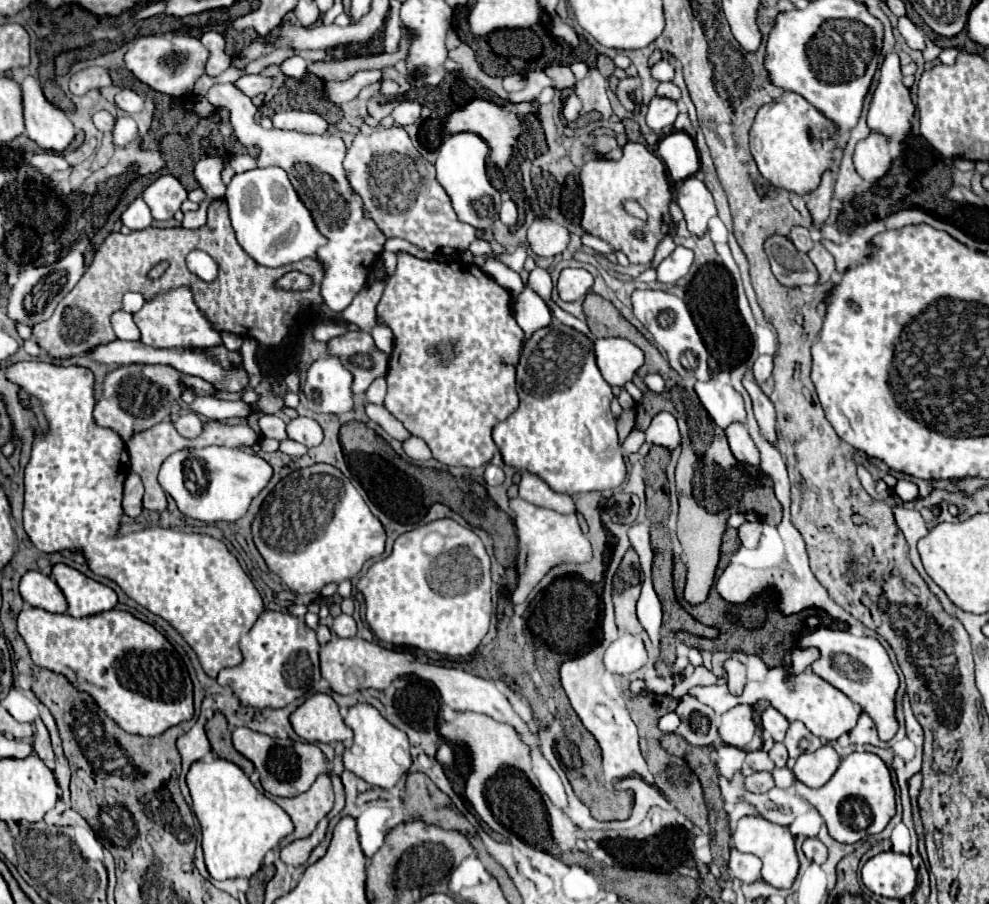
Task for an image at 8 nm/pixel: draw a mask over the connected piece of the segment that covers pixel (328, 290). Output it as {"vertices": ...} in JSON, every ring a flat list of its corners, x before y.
{"vertices":[[216,84,208,90,206,98,214,106,224,106,230,110,230,124,242,146,256,146,260,150,256,158,258,168,280,166,282,170,286,170,294,190,312,212,318,230,328,238,328,244,320,246,314,254,324,264,324,278,320,286,322,300,330,310,342,312,366,286,370,270,384,252,384,244,388,240,376,226,376,222,364,216,364,202,350,186,350,180,342,166,342,160,346,156,344,140,340,136,308,136,276,128,264,130,256,122,258,108,234,84]]}

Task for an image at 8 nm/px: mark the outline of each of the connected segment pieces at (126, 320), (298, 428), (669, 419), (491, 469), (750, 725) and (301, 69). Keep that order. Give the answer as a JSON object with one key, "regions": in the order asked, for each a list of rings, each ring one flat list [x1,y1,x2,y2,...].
{"regions":[[[118,310,118,314,114,314,114,318,112,318,112,326,114,326,114,332,120,340,132,340,132,342,140,340,140,330,134,324,132,314]],[[298,416,298,418,290,420,290,424,286,426,286,432,288,432,288,440,300,442,300,444,304,444,308,448,318,446,322,442,322,428,312,418]],[[668,412,656,414,646,430,646,442,674,450,680,444,680,432,678,432,676,418]],[[488,464,488,466,486,466,486,472,484,472,484,480,486,480,486,484,490,484,490,486,502,484,502,482,504,482,504,472,502,472,502,468,498,468,498,466,494,466,494,464]],[[748,704,736,706,722,714,718,734,724,744,736,746,736,748,746,748,754,736,754,720,752,720,752,708]],[[293,56,280,66,280,70,282,70,286,76,296,76,296,78,302,78,304,72,306,72,306,68,308,68,308,62,304,62,299,56]]]}

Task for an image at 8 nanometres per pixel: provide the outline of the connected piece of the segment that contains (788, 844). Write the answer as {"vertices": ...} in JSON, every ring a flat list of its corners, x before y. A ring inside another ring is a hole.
{"vertices":[[744,816,740,818,734,834,732,834,732,842,740,852,746,854,754,854,762,860,762,878,772,884,774,888,790,888,796,874,798,874,798,856,796,856,796,848,794,848,794,838,790,834,790,830,786,826,774,824,762,816]]}

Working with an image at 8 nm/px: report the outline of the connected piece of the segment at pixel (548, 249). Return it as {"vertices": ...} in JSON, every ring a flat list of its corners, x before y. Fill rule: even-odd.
{"vertices":[[538,218,528,228,528,244,538,256,558,256,566,250,570,232,566,225,552,218]]}

